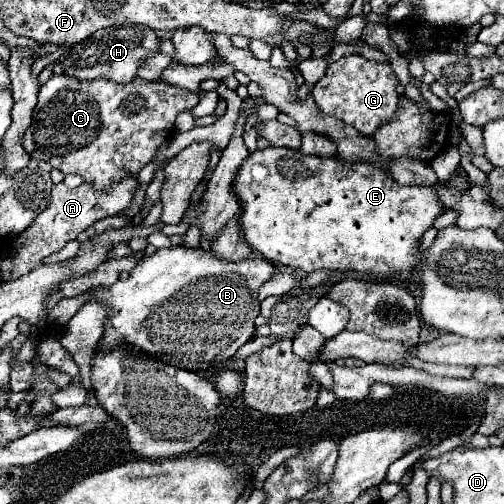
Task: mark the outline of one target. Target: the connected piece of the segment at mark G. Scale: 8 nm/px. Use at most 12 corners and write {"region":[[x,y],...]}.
{"region":[[350,54],[312,86],[324,114],[374,136],[402,98],[392,66]]}

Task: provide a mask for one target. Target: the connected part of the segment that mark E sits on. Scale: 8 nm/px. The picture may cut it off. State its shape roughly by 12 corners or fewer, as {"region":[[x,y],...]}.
{"region":[[266,148],[246,244],[306,274],[406,276],[444,206],[370,162]]}

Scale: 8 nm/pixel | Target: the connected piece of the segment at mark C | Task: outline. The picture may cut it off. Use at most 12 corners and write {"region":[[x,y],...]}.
{"region":[[52,74],[22,146],[104,190],[196,92]]}

